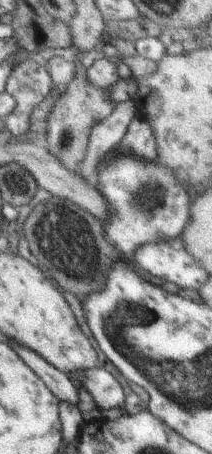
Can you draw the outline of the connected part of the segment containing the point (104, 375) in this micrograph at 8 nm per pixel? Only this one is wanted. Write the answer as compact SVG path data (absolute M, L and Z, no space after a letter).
M97 367L86 370L83 375L83 386L90 394L96 398L99 410L122 408L125 401L123 388L109 371L105 368Z

